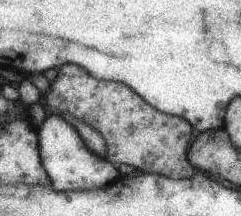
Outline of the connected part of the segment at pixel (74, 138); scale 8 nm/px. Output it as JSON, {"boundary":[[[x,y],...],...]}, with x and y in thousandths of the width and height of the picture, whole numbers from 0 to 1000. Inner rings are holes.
{"boundary":[[[191,523],[187,551],[154,593],[162,704],[212,856],[237,889],[369,880],[415,870],[490,829],[485,769],[444,731],[411,727],[349,667],[320,597],[261,537]]]}

